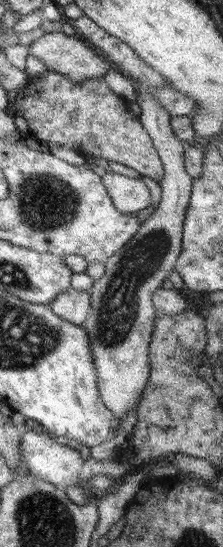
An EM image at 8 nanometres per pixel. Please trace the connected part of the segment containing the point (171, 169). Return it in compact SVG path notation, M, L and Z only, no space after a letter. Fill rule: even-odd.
M138 81L137 103L140 106L138 120L146 130L150 139L160 155L165 170L161 186L161 201L155 211L147 218L140 227L140 230L131 238L114 256L106 262L106 274L100 280L94 281L88 293L91 298L91 309L83 327L86 329L90 339L91 353L94 357L94 364L97 370L98 390L107 409L110 409L121 422L126 412L137 406L141 399L142 391L146 386L151 371L149 359L149 344L159 317L159 312L153 303L153 292L168 280L168 276L175 268L176 261L181 253L181 240L183 235L183 222L189 205L189 198L192 192L194 178L190 177L184 169L184 145L185 143L174 135L170 125L171 115L158 102L151 91L151 87L142 81Z

